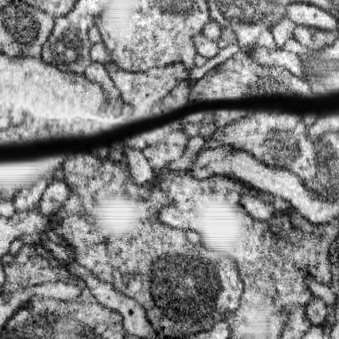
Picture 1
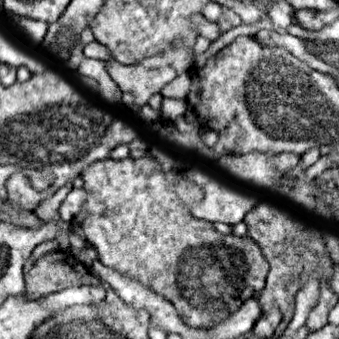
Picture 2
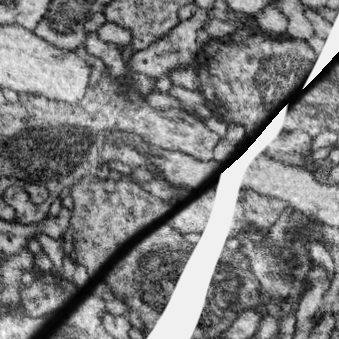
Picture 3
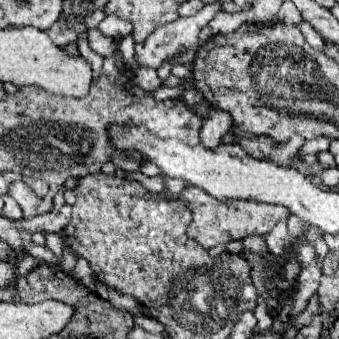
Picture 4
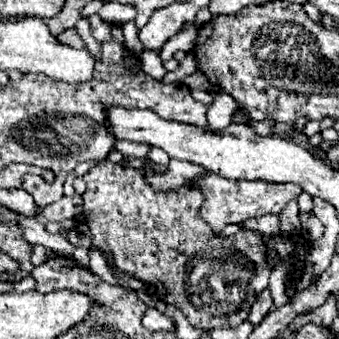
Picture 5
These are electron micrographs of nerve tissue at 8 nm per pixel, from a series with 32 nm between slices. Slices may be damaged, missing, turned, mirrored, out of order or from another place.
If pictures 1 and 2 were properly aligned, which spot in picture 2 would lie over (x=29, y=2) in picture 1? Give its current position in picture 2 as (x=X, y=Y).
(x=21, y=12)

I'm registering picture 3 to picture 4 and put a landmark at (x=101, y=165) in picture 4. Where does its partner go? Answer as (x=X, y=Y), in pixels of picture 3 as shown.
(x=95, y=168)

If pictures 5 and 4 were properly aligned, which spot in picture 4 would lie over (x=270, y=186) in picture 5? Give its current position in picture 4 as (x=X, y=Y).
(x=260, y=207)

